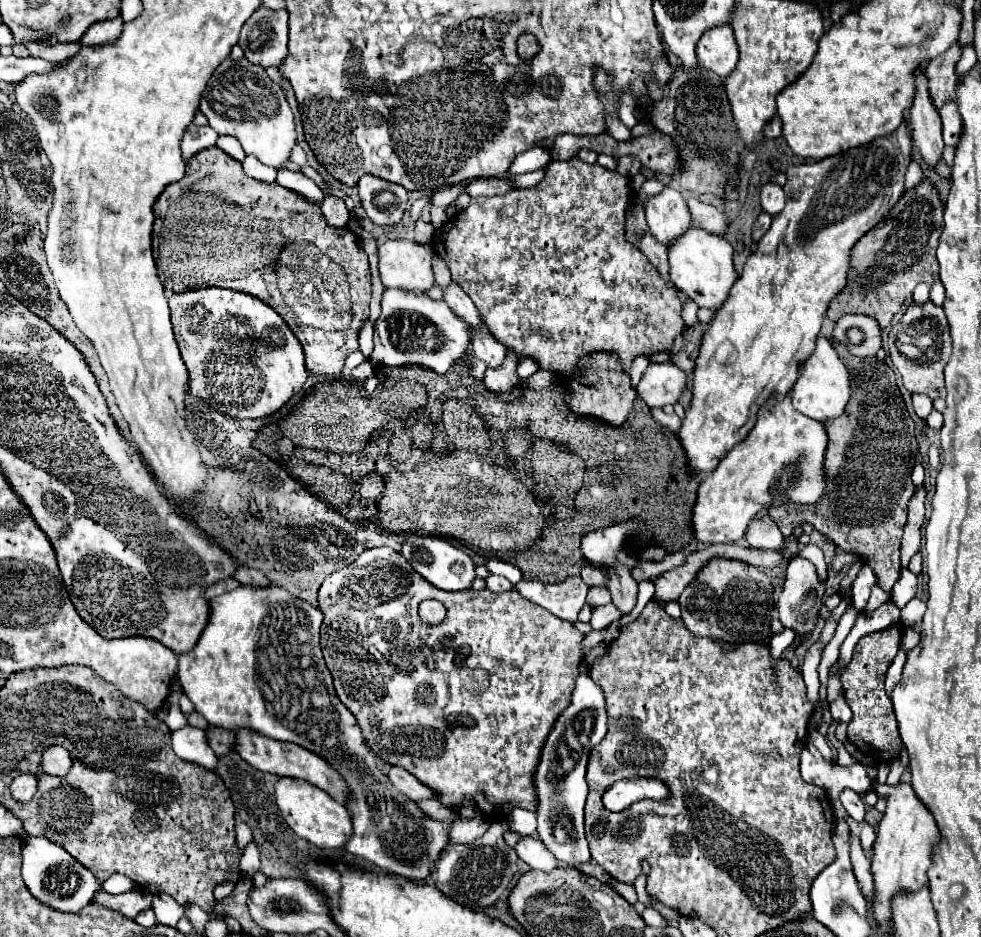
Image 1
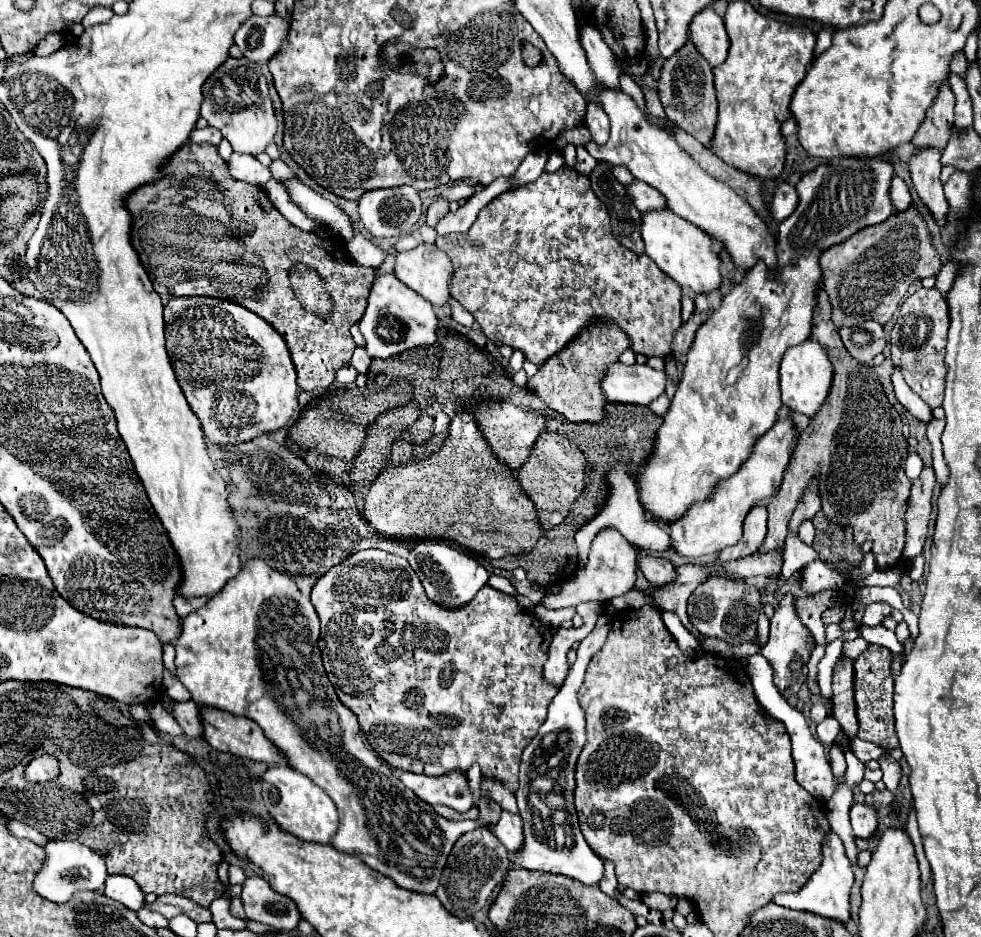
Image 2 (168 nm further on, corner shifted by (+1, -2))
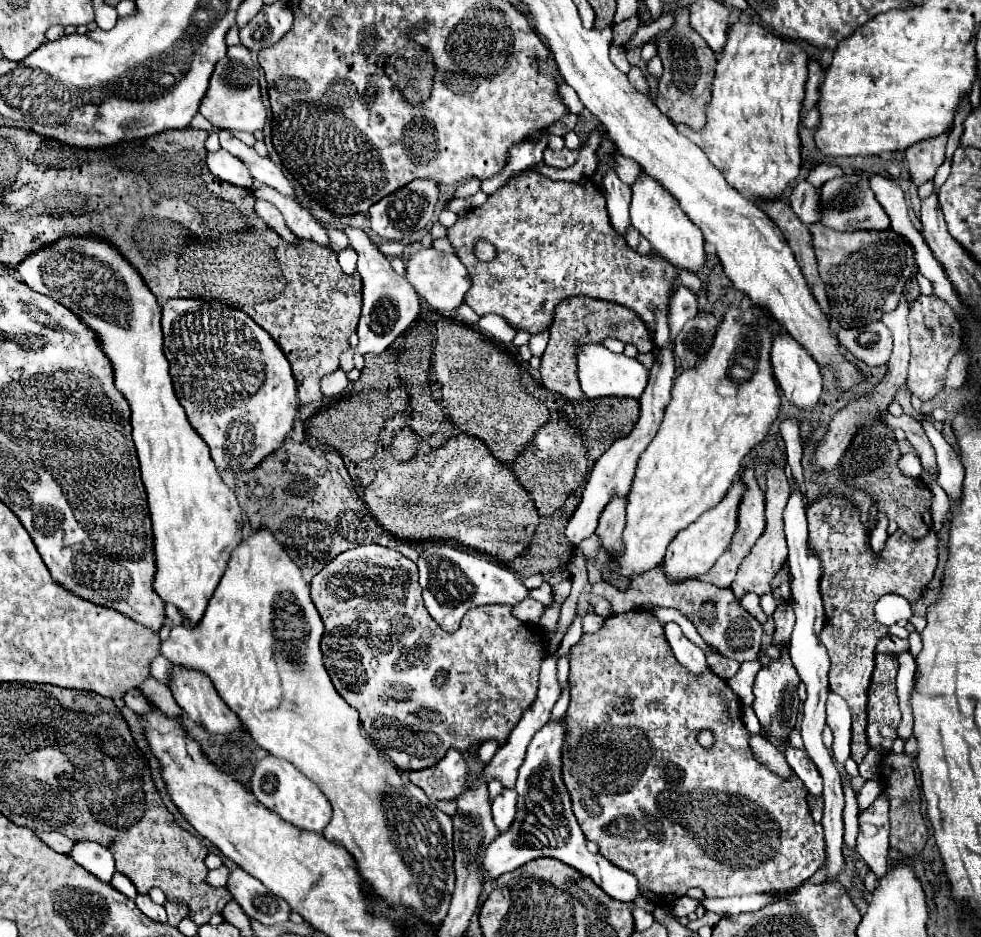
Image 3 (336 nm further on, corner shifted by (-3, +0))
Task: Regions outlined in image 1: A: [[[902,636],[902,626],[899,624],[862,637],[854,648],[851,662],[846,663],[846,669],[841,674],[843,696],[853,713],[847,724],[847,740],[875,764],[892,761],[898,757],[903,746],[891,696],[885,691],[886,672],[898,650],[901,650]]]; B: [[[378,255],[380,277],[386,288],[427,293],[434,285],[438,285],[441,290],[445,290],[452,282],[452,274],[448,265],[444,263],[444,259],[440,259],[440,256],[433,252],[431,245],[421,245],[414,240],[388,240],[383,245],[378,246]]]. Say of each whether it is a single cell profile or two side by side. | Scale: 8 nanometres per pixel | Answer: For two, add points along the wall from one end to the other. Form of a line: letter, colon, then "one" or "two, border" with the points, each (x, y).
A: one
B: two, border (433, 252), (431, 256), (431, 270), (435, 284)

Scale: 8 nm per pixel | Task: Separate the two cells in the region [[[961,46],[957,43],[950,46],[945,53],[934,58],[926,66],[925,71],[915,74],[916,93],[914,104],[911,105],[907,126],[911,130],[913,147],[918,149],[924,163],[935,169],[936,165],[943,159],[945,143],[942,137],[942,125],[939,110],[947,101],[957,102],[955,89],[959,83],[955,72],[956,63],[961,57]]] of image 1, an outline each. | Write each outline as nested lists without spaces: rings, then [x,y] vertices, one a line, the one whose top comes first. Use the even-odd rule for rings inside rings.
[[[958,42],[954,43],[945,53],[930,61],[924,71],[928,79],[928,94],[937,110],[940,110],[947,101],[957,102],[955,89],[959,80],[955,68],[961,57],[960,47]]]
[[[924,71],[915,74],[916,93],[911,105],[907,126],[911,130],[913,147],[918,149],[924,163],[935,169],[943,159],[945,143],[939,110],[928,94],[928,79]]]

